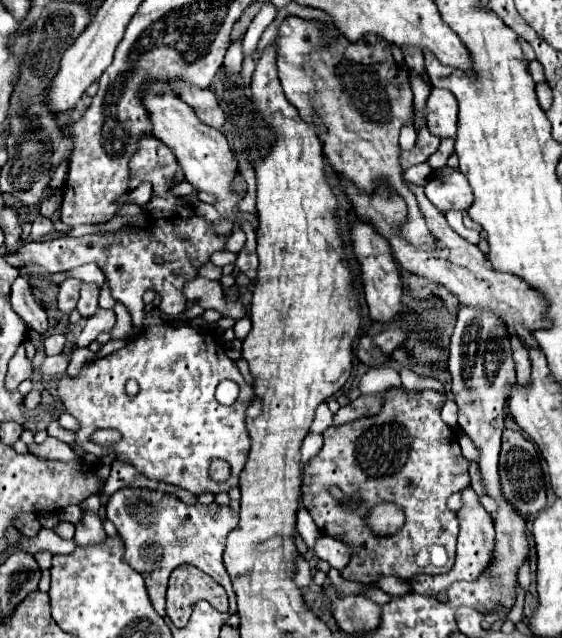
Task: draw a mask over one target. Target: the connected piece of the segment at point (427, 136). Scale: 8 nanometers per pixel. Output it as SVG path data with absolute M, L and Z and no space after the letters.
M428 127L418 129L418 137L416 137L416 145L414 145L414 149L410 149L410 151L402 151L402 153L400 153L400 165L402 165L402 169L406 171L408 165L426 163L428 157L430 157L432 153L436 153L438 145L440 145L440 137L432 135L432 133L428 131Z

